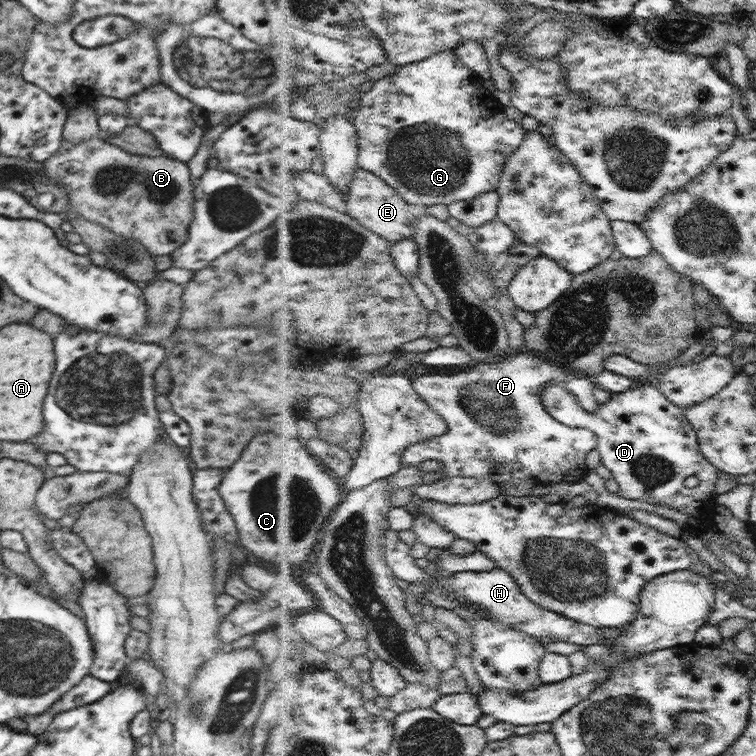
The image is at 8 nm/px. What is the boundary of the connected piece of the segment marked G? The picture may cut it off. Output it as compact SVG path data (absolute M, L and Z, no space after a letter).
M456 50L437 54L422 62L413 62L409 65L400 66L393 75L374 82L374 87L362 94L362 103L356 111L355 123L357 124L360 137L361 168L370 170L370 172L374 172L374 174L384 178L390 186L398 190L409 204L416 209L430 208L436 206L436 204L448 204L450 206L456 201L474 200L474 198L484 194L497 191L502 181L502 175L504 175L504 169L508 165L508 159L526 142L526 138L529 137L529 130L524 128L521 122L518 123L516 120L510 120L506 116L506 112L504 112L506 106L496 100L494 92L490 92L488 88L480 86L482 82L484 82L484 78L474 72L474 69L470 68L456 54Z

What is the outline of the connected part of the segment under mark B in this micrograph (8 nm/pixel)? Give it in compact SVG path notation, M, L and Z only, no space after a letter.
M96 138L78 144L62 141L60 150L51 158L44 160L42 166L44 173L56 183L60 182L68 193L67 203L70 205L72 219L82 217L86 221L98 223L114 234L145 246L153 256L170 255L186 242L189 226L194 219L195 199L186 163L165 156L134 155L106 143L105 139Z

